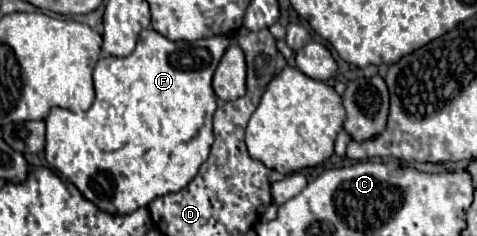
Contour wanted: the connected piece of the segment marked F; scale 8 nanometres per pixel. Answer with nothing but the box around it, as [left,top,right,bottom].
[46,30,232,214]

